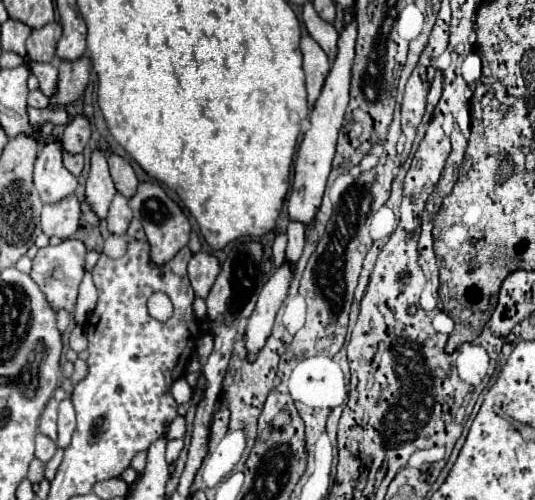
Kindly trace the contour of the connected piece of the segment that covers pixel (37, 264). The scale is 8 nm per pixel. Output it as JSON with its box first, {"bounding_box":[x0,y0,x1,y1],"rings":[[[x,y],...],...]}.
{"bounding_box":[30,239,86,311],"rings":[[[64,239],[60,245],[48,245],[44,249],[38,249],[38,255],[32,261],[32,273],[30,277],[40,285],[42,293],[50,301],[52,309],[68,309],[72,311],[76,305],[76,295],[78,295],[78,285],[84,275],[84,257],[86,257],[86,247],[76,241],[76,239]]]}

